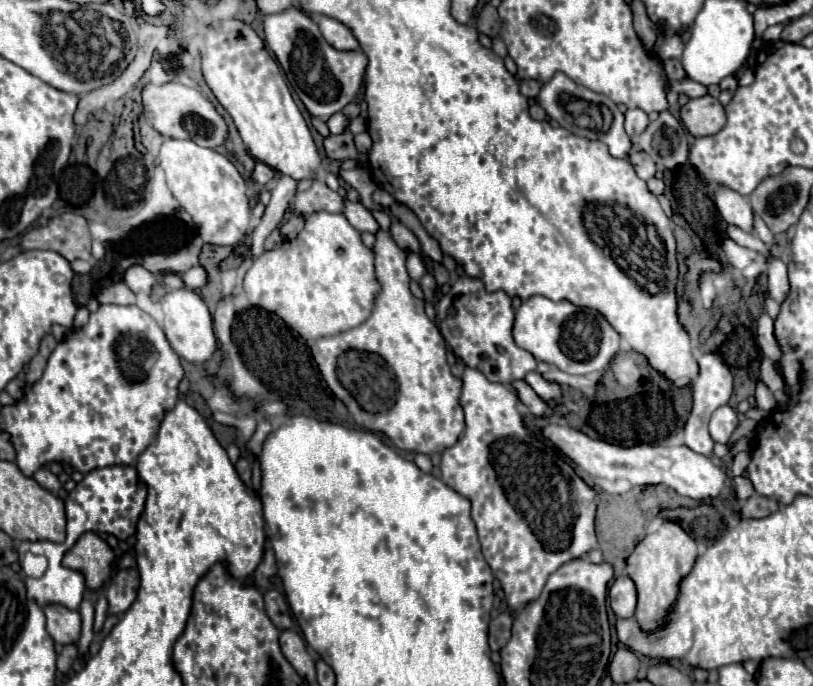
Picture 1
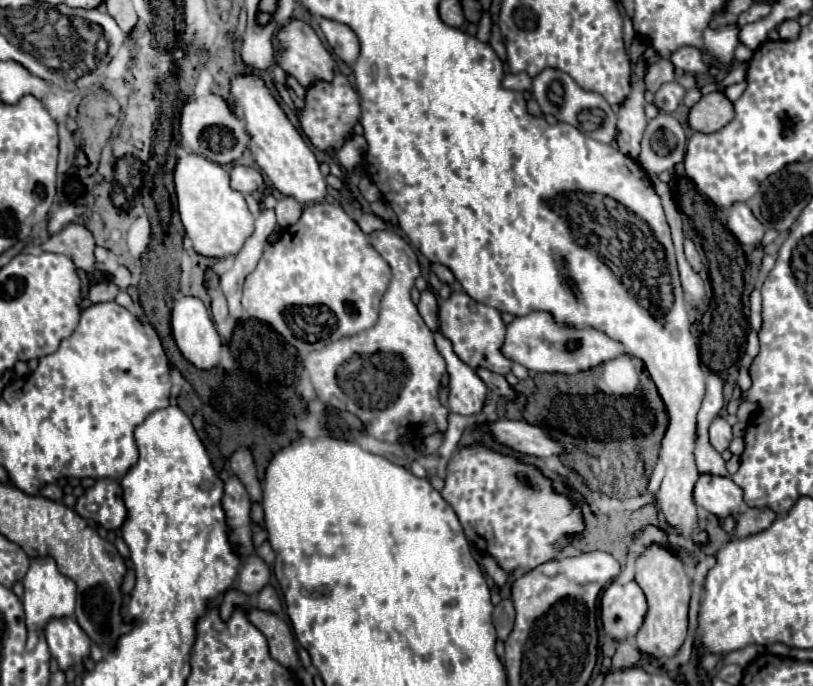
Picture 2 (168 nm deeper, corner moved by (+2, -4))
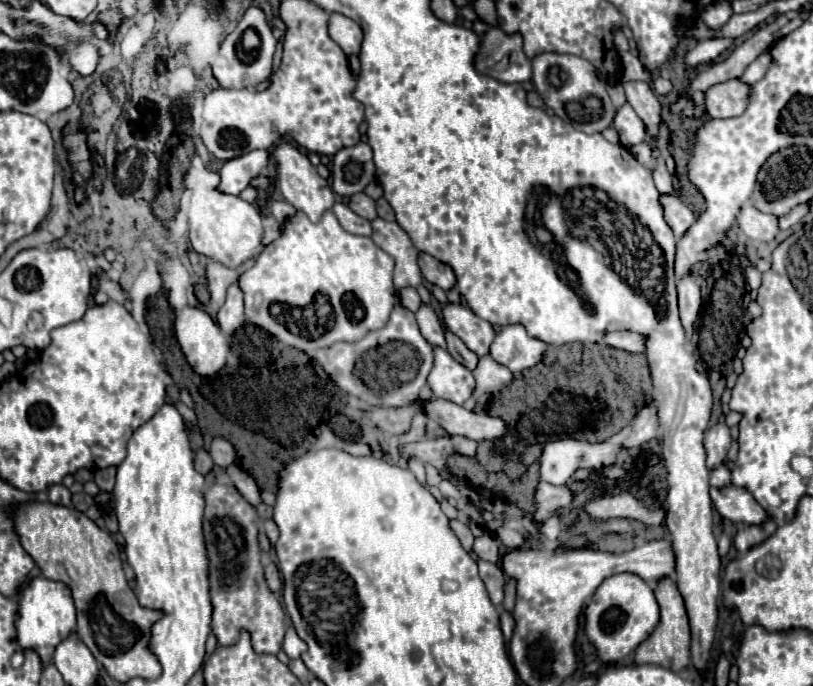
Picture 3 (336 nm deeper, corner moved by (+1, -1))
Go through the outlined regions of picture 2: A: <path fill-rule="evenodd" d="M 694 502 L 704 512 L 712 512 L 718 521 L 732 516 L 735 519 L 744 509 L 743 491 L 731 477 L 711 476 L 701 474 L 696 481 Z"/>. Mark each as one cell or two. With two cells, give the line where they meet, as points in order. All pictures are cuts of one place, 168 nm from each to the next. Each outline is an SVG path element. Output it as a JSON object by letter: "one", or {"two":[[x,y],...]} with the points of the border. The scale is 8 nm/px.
{"A":"one"}

